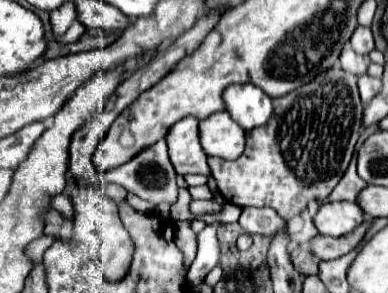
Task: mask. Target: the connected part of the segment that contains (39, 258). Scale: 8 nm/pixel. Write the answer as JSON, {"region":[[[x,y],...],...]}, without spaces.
{"region":[[[43,234],[43,236],[39,236],[37,240],[33,240],[33,242],[27,246],[27,256],[29,256],[29,260],[31,260],[33,266],[37,266],[37,264],[43,262],[43,254],[45,254],[45,250],[47,250],[55,240],[57,240],[55,236]]]}

